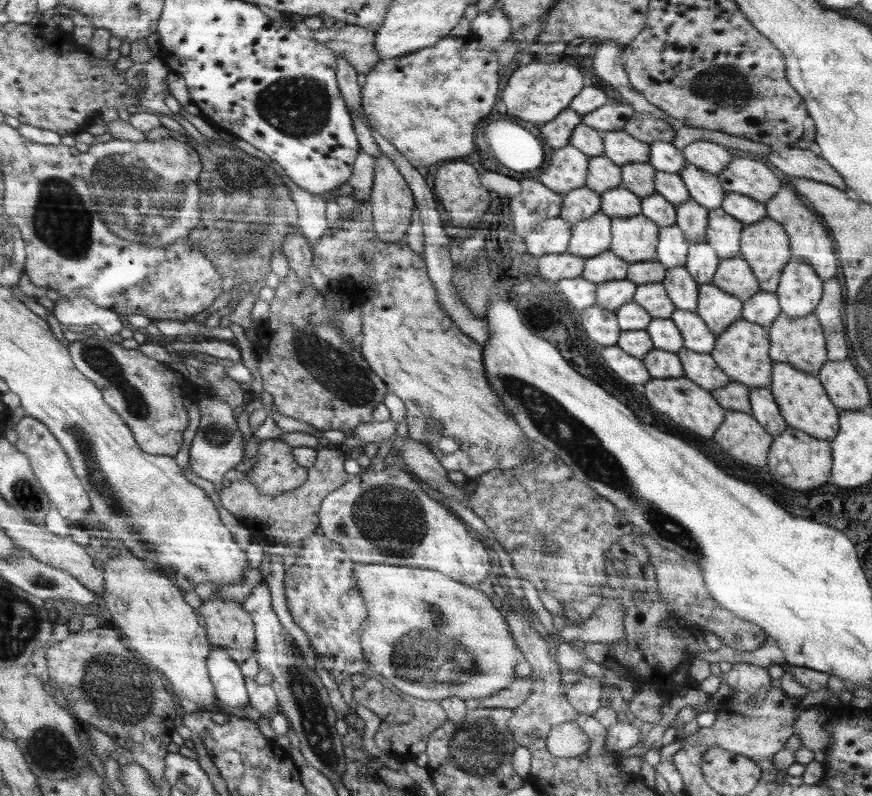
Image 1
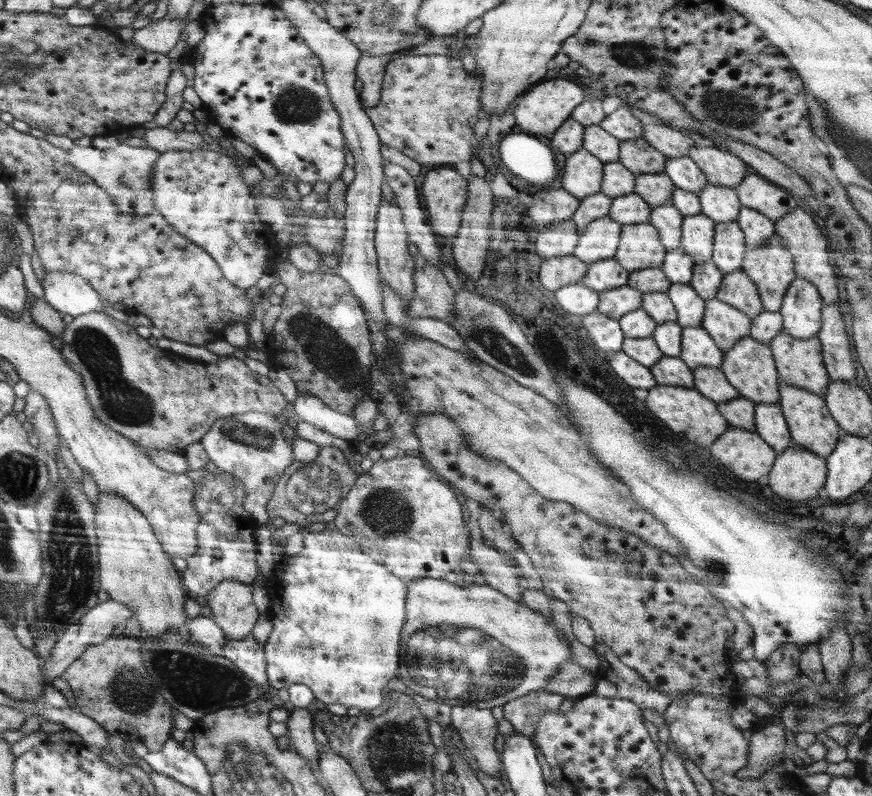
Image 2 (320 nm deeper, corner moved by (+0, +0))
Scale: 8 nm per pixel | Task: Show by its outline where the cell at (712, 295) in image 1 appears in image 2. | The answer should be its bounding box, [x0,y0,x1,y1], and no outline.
[701,298,753,350]

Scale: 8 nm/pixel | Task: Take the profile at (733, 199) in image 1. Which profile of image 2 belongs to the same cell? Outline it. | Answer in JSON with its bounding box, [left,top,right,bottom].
[736,206,776,249]

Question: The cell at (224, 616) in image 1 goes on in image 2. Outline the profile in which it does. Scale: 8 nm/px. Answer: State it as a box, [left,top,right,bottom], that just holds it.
[207,580,258,640]

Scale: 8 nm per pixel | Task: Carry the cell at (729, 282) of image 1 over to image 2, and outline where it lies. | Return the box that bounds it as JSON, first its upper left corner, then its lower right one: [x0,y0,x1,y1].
[715,270,764,318]

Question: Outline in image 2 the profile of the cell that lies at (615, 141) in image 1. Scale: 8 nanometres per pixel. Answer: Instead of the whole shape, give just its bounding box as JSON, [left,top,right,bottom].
[618,137,667,176]

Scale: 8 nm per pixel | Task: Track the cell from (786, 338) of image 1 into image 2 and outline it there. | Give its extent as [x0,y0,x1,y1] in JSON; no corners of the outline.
[769,331,830,396]

